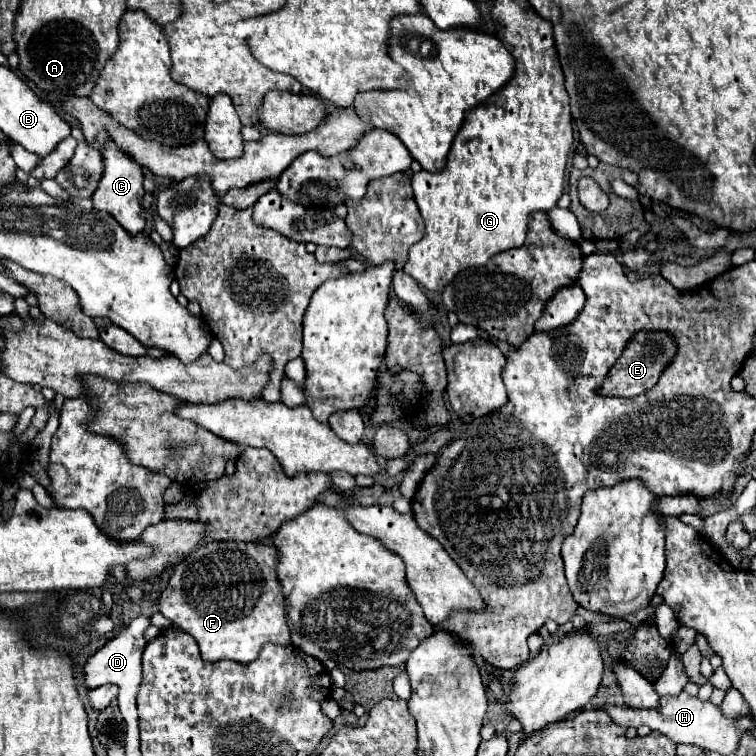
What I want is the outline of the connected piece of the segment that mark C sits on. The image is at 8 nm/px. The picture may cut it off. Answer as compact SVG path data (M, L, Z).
M101 131L101 135L97 135L97 143L101 145L99 151L103 155L105 169L103 169L99 187L91 197L93 207L111 213L123 229L127 229L129 233L135 235L135 233L143 231L143 227L145 227L145 217L139 217L143 211L143 207L141 207L141 197L143 197L143 171L141 169L143 167L135 159L131 159L131 155L125 155L125 151L121 151L117 145L113 145L113 139L109 139L107 131Z

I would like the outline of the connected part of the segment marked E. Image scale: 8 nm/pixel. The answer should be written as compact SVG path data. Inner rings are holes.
M639 331L635 337L627 343L625 351L617 359L617 363L609 369L609 375L605 377L603 385L597 387L597 393L601 395L615 395L615 397L635 397L655 387L665 367L675 359L677 355L677 341L667 331Z

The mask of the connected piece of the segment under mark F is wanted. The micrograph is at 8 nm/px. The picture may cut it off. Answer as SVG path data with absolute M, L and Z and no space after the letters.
M203 541L195 551L183 557L173 569L169 587L159 599L159 611L177 627L189 633L201 649L205 661L241 661L249 663L259 657L263 645L289 645L291 635L285 619L285 597L277 579L279 563L277 547L269 543L237 543L237 541Z

